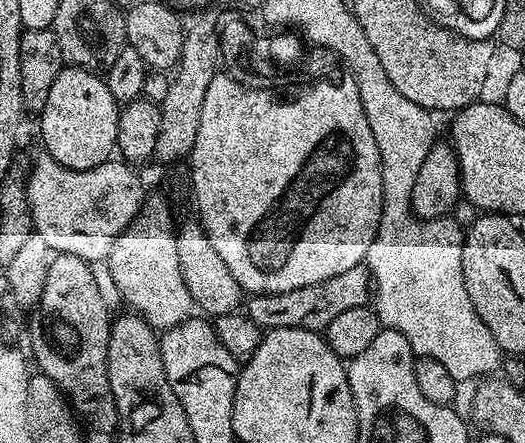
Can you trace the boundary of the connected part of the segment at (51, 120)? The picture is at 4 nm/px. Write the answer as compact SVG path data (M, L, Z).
M61 68L58 78L54 78L54 86L50 86L46 106L38 113L43 151L70 170L90 170L113 159L117 151L120 110L121 105L116 103L114 94L110 94L103 75L86 68Z

